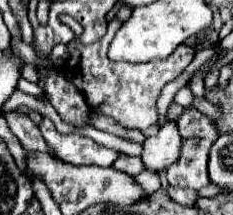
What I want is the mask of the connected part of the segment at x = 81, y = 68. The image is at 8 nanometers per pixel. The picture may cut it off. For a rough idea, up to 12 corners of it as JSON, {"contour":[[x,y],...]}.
{"contour":[[114,19],[92,45],[72,41],[68,77],[92,111],[130,129],[156,123],[156,99],[194,59],[114,63]]}

